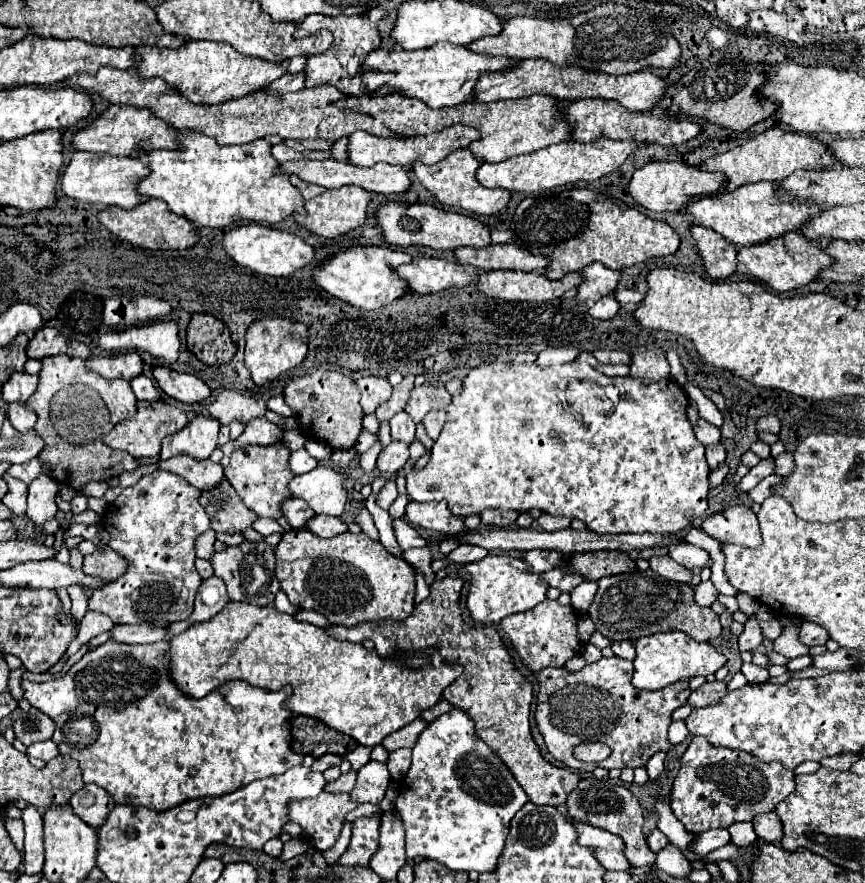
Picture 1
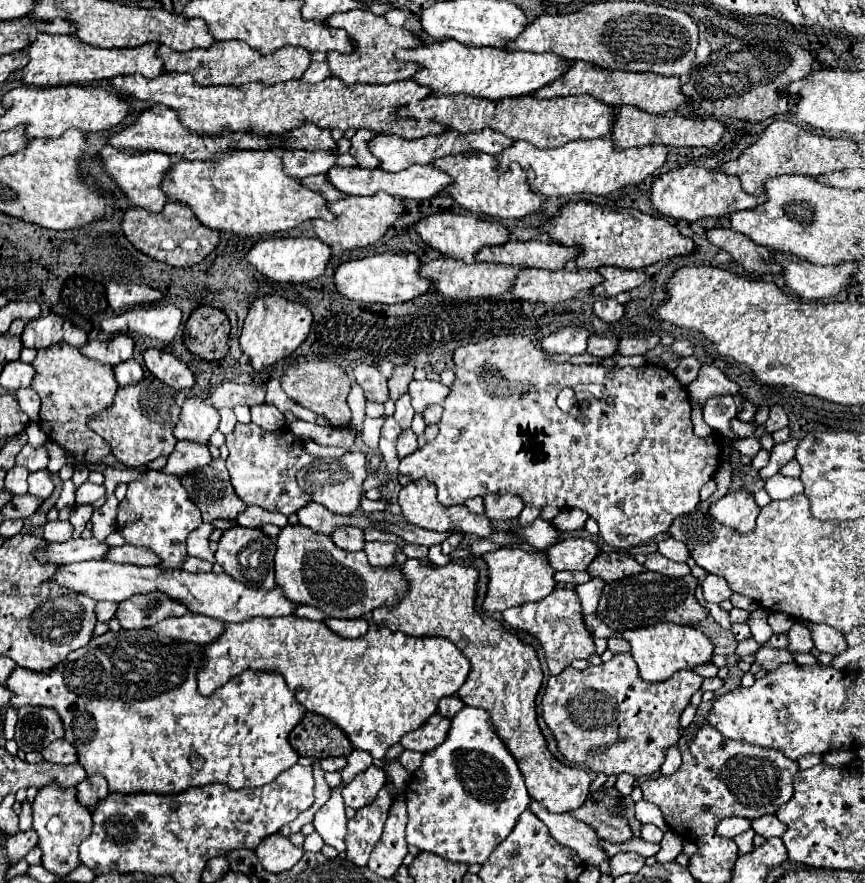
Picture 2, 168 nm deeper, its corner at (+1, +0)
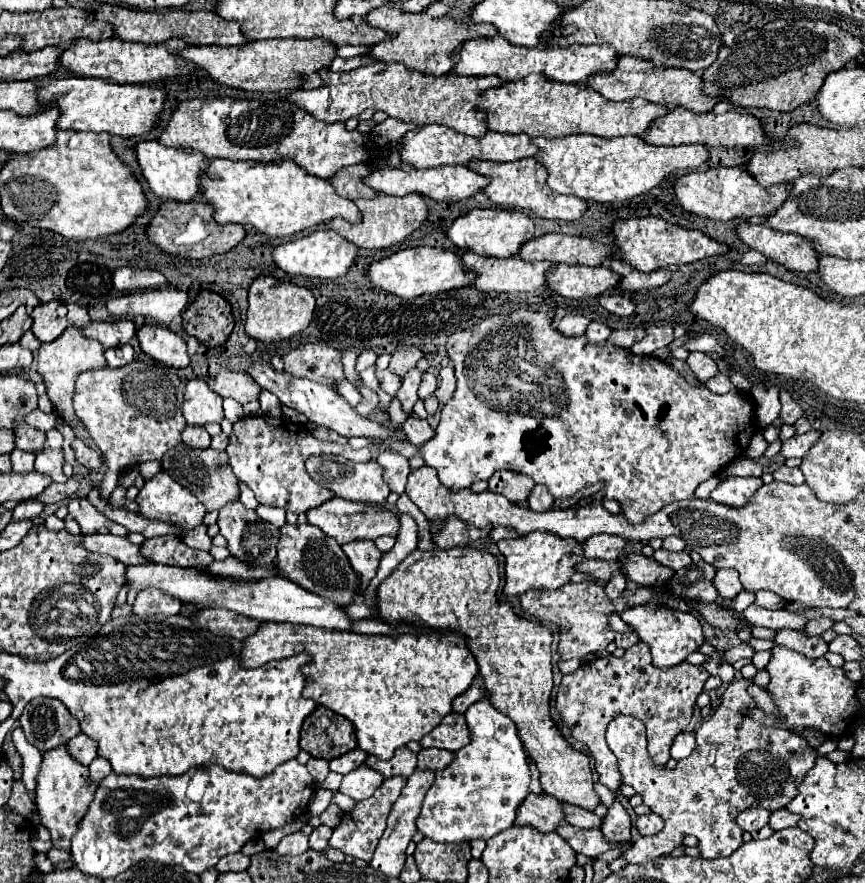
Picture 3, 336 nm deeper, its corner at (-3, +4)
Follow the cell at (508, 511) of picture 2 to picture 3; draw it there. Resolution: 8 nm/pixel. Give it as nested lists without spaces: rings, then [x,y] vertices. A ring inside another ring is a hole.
[[[500,470],[500,472],[494,472],[494,476],[488,480],[488,484],[490,484],[492,492],[506,496],[514,504],[524,504],[536,482],[530,480],[530,476],[524,476],[520,472]]]

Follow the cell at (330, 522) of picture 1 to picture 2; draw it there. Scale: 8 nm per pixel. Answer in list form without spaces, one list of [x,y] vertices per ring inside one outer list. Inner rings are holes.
[[[338,526],[330,534],[330,540],[344,550],[360,550],[364,548],[364,536],[356,526]]]

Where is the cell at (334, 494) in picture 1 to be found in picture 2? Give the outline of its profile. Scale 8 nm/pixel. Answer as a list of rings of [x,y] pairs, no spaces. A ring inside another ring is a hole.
[[[348,452],[342,458],[316,458],[312,464],[298,472],[298,486],[312,498],[312,502],[322,504],[334,514],[348,516],[358,508],[362,482],[366,476],[366,456],[362,452]]]

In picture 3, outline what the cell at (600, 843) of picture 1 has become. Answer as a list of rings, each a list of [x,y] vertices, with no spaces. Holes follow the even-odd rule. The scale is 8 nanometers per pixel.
[[[528,794],[518,806],[516,826],[532,826],[538,832],[554,832],[562,822],[562,804],[548,794]]]

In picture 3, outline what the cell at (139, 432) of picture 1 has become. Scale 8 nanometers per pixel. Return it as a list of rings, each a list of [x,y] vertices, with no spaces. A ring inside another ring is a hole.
[[[140,360],[120,368],[98,368],[86,370],[76,380],[74,390],[74,412],[84,424],[86,432],[102,452],[108,462],[108,472],[102,480],[102,498],[108,498],[112,492],[112,480],[134,466],[140,466],[148,460],[160,460],[170,448],[180,440],[186,420],[182,416],[182,380],[176,370],[160,364],[156,360]]]

